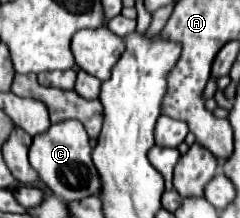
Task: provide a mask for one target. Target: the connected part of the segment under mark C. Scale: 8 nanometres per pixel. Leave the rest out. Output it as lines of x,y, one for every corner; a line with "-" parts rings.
63,120
51,124
51,128
33,136
33,144
29,148
29,162
37,170
39,178
53,190
53,194
65,202
81,200
99,194
101,190
97,170
91,162
89,136
79,120

